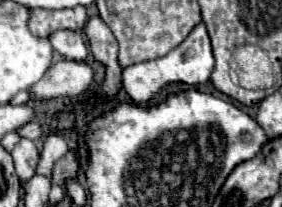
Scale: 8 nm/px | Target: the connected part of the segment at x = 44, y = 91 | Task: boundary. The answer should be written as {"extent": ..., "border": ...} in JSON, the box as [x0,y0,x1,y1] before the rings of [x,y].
{"extent":[31,60,95,100],"border":[[[61,60],[53,64],[45,76],[31,88],[37,100],[57,98],[57,96],[79,96],[95,80],[95,70],[87,62]]]}

